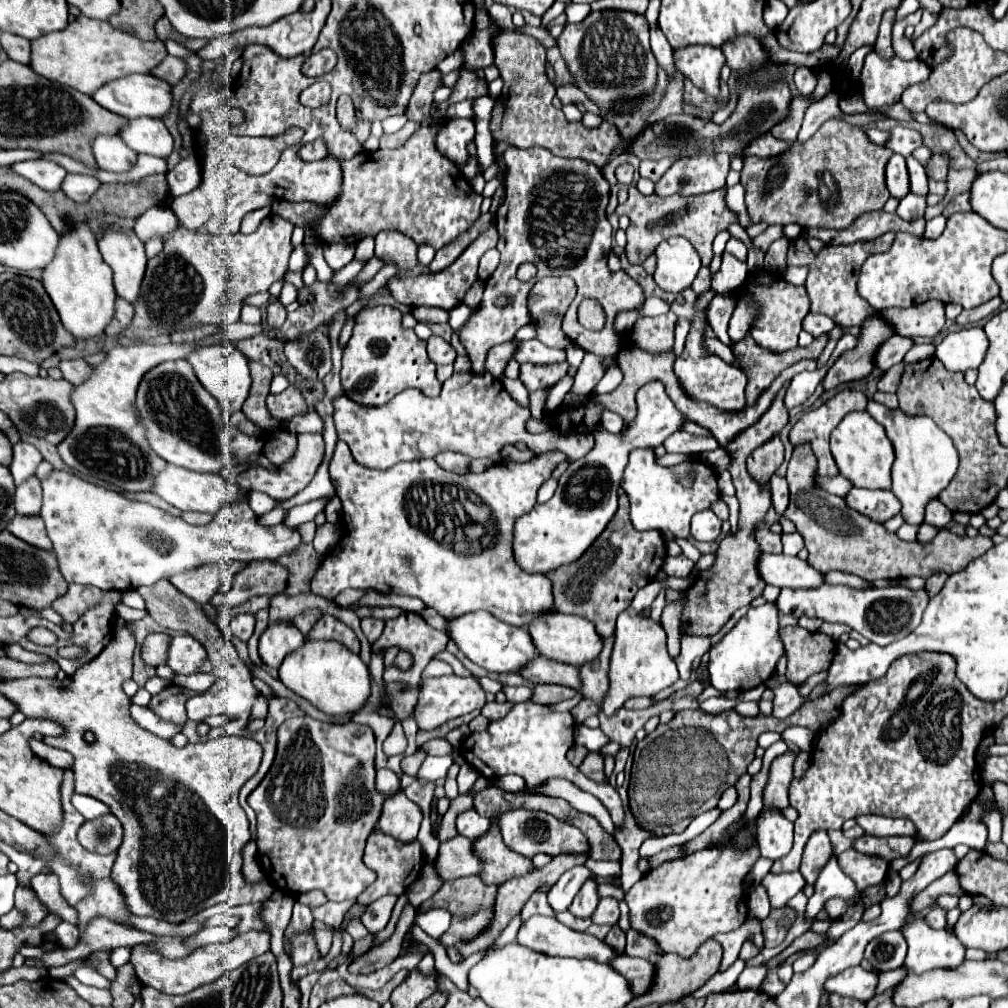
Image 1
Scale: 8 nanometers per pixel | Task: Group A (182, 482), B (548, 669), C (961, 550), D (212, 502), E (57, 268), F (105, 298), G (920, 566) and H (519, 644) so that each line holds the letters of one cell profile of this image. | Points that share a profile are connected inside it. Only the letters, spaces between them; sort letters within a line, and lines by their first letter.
A D
B
C G
E F
H

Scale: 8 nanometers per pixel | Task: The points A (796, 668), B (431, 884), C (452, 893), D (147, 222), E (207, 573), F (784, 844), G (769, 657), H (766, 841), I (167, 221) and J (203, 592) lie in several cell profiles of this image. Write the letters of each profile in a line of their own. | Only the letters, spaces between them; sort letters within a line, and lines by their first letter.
A
B
C
D I
E J
F H
G

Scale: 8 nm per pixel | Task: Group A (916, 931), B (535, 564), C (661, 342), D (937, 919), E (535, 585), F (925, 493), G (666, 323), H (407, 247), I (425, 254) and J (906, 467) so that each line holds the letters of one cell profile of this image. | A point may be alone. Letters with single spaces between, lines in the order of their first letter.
A
B
C G
D
E
F J
H
I

